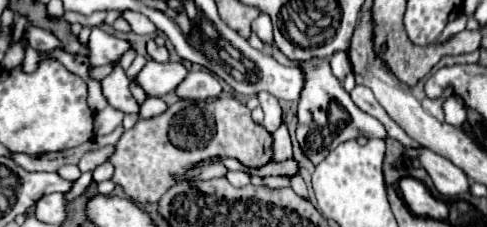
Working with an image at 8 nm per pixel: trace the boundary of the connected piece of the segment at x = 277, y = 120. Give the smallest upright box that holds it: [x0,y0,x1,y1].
[257,92,283,134]

